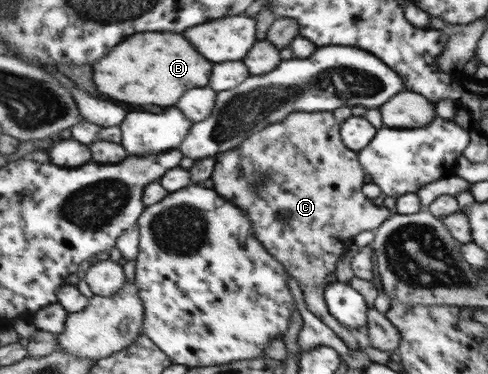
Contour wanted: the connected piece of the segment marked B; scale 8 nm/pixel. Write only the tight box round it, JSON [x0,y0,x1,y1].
[94,32,213,106]

